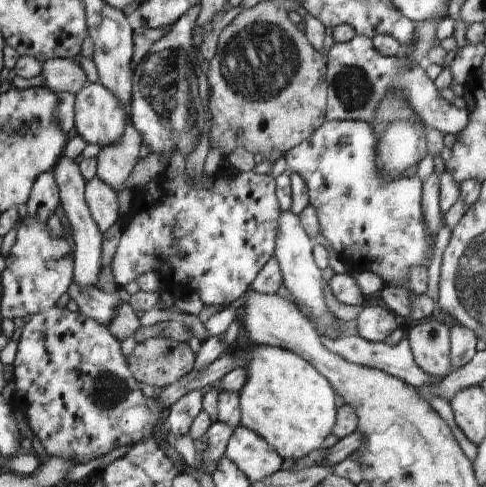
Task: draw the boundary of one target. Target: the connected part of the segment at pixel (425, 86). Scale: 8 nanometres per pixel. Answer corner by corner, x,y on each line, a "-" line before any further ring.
361,34
354,35
348,42
335,42
327,51
327,77
328,85
328,101
326,120
355,120
362,122
371,122
377,119
377,109
381,105
381,101
389,95
389,93
399,92
405,100
410,102
410,106
415,113
421,118
429,129
439,130
442,134
453,133
457,135
461,129
467,125
467,113
455,109
451,103
447,103
445,99
439,97
439,91
435,89
433,80
430,80
421,67
409,67
407,69
407,59
402,55
387,56
380,54
375,49
372,38
365,37

